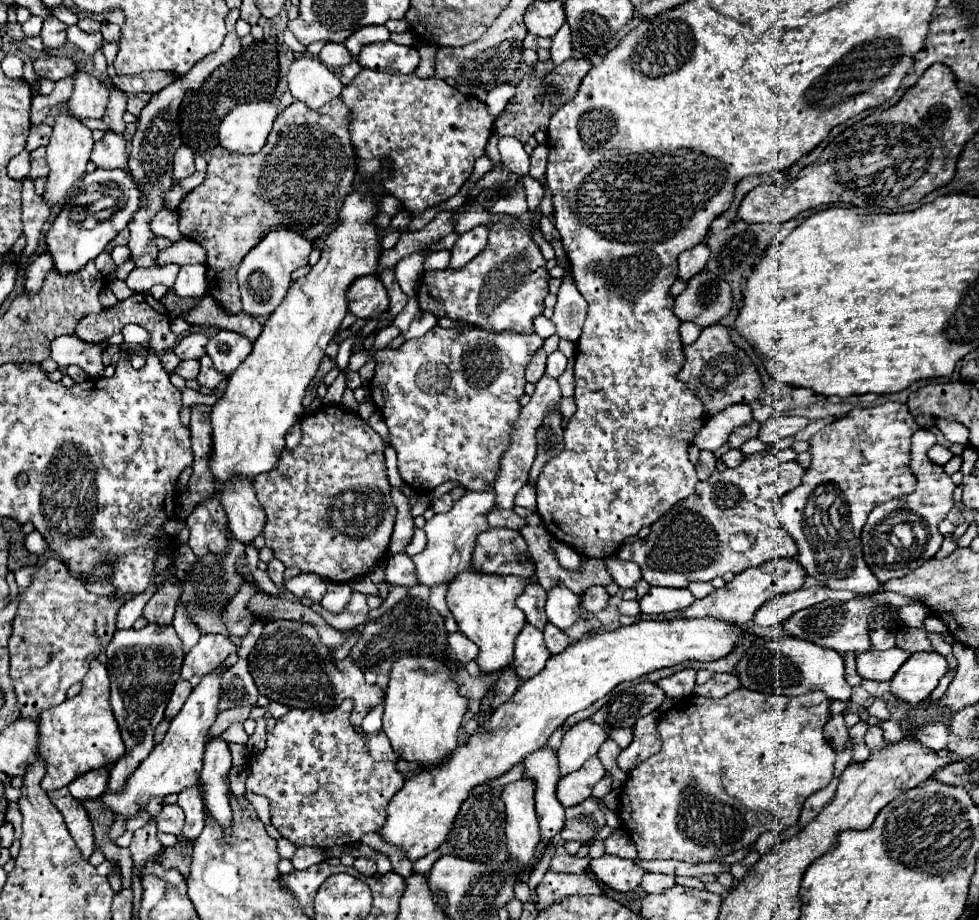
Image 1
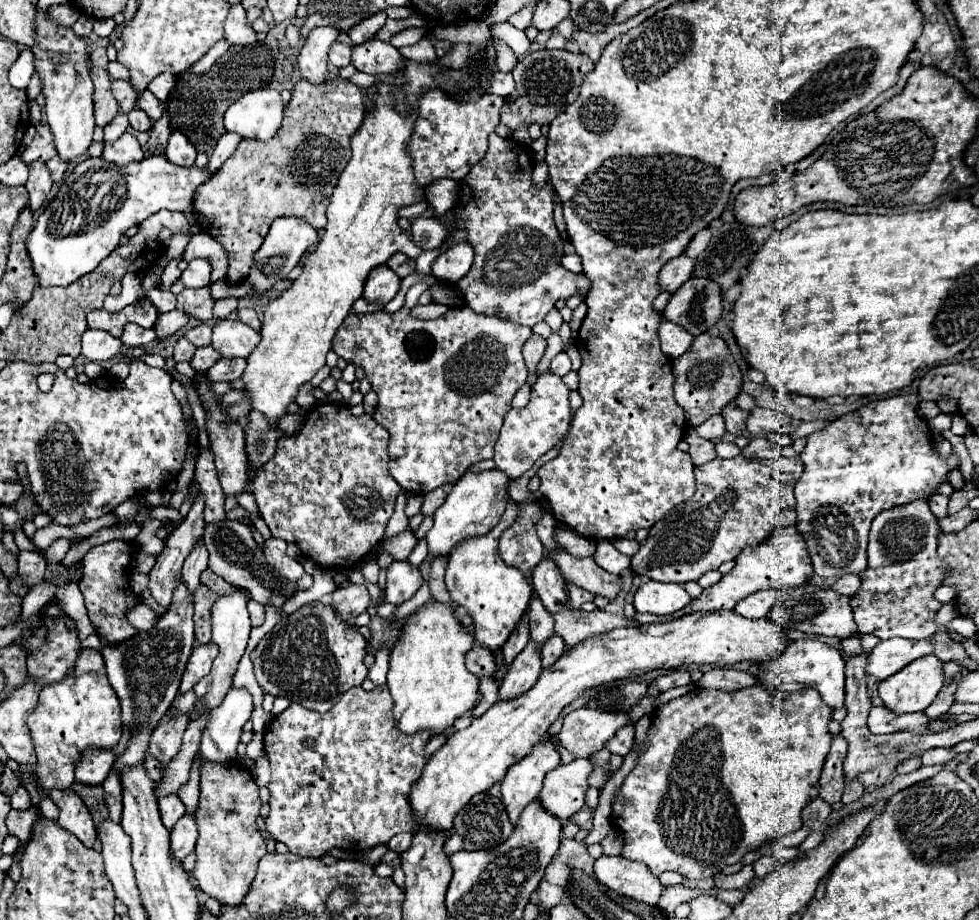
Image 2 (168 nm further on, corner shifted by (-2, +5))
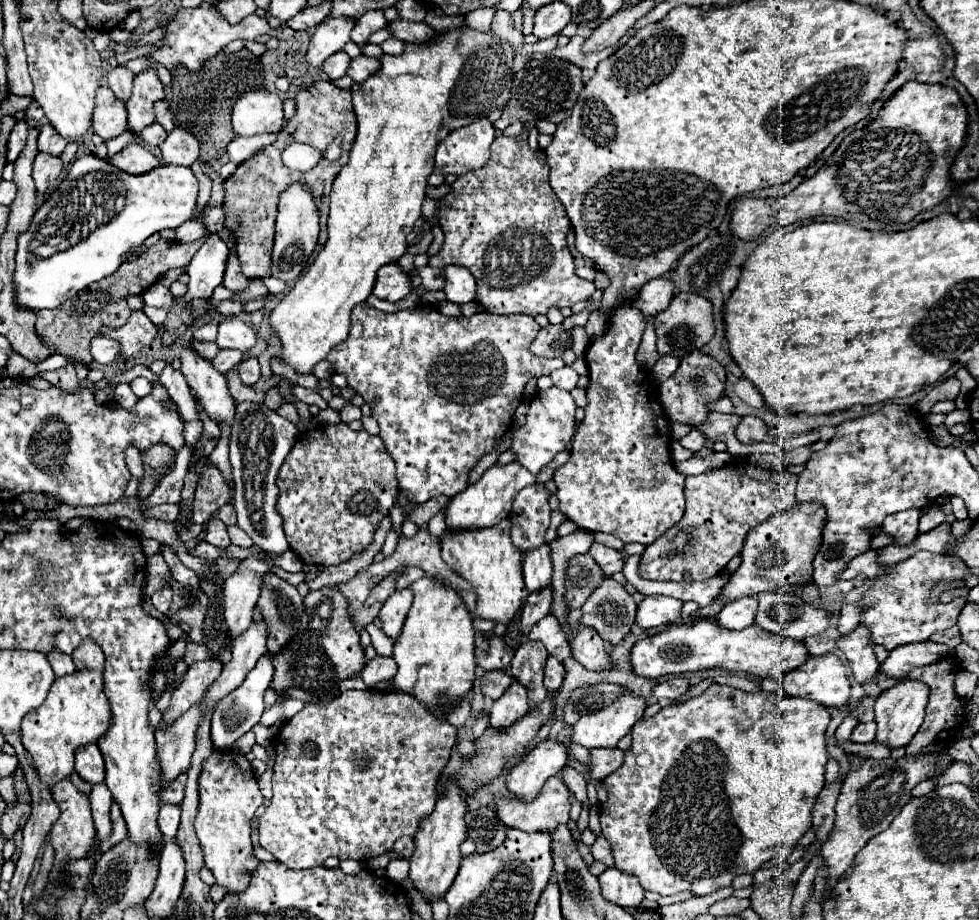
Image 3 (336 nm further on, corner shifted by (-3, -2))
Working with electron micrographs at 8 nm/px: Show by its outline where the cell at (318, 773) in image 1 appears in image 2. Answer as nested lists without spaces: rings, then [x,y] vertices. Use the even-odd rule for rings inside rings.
[[[380,685],[380,687],[374,687],[372,691],[364,691],[362,687],[352,687],[348,689],[342,699],[326,713],[316,713],[312,709],[306,709],[302,707],[300,703],[292,703],[284,713],[280,713],[278,717],[272,719],[272,723],[268,725],[266,729],[266,735],[264,735],[264,749],[266,749],[266,755],[270,759],[270,767],[272,767],[272,781],[268,783],[268,789],[270,789],[270,811],[268,811],[268,817],[264,819],[264,825],[266,825],[266,831],[270,833],[270,837],[274,841],[282,841],[288,845],[288,851],[298,855],[298,857],[322,857],[324,853],[332,851],[332,849],[352,849],[354,853],[362,853],[370,847],[376,847],[376,845],[386,845],[394,835],[402,833],[402,831],[408,831],[408,833],[414,833],[416,827],[418,827],[418,821],[414,819],[414,811],[410,807],[410,787],[422,777],[422,767],[426,765],[426,755],[424,755],[424,749],[430,741],[430,731],[418,731],[416,735],[404,735],[398,727],[396,727],[396,721],[394,721],[394,715],[392,715],[392,707],[394,707],[394,701],[392,701],[392,695],[388,691],[386,685]]]

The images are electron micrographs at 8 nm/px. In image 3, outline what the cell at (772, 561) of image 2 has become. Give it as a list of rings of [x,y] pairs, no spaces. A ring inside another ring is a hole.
[[[817,502],[797,504],[793,510],[775,514],[767,522],[761,522],[755,530],[747,534],[745,546],[741,550],[741,566],[731,574],[729,582],[719,596],[713,598],[709,606],[703,606],[695,612],[693,618],[717,618],[719,610],[733,600],[745,596],[757,596],[761,592],[795,592],[811,584],[811,566],[813,558],[821,544],[821,528],[825,524],[823,506]]]

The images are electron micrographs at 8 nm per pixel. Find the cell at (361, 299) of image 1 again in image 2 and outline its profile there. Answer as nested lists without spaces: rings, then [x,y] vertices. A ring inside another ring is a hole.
[[[378,265],[376,269],[370,271],[366,285],[364,285],[364,297],[370,303],[380,301],[382,305],[386,305],[388,301],[394,299],[394,295],[400,289],[402,279],[388,267],[388,265]]]

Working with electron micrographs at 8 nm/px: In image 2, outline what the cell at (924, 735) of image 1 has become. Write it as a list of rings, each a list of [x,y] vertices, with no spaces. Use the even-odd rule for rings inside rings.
[[[872,707],[868,715],[868,729],[876,735],[894,733],[894,731],[910,731],[910,733],[922,733],[928,731],[928,719],[926,715],[894,715],[892,711],[886,711],[886,707]]]

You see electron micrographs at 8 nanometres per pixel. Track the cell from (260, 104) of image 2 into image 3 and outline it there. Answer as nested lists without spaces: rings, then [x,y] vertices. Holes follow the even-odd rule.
[[[247,92],[233,106],[233,132],[237,136],[257,136],[283,128],[283,102],[277,94]]]

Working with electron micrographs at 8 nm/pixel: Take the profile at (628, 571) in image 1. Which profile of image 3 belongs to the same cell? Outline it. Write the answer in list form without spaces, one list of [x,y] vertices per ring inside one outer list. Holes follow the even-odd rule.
[[[593,544],[589,554],[595,558],[595,562],[599,564],[599,568],[603,570],[605,576],[613,576],[615,572],[621,572],[623,570],[623,554],[613,550],[613,548],[607,548],[603,544]]]

